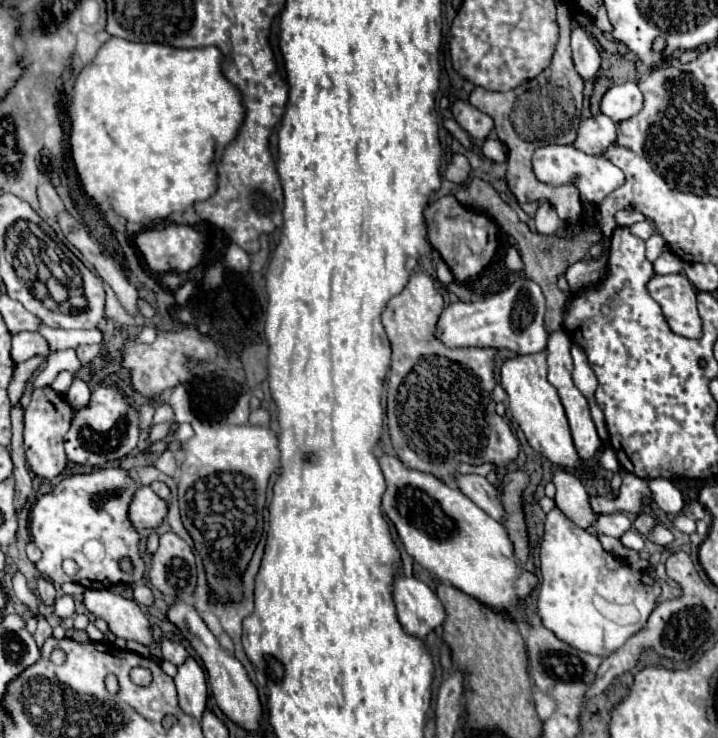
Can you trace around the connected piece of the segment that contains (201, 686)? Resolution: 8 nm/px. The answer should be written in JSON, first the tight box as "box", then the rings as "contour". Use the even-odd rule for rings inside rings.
{"box":[174,656,208,718],"contour":[[[188,656],[182,666],[178,666],[178,672],[174,676],[178,700],[186,714],[192,714],[196,718],[202,716],[202,708],[206,708],[208,700],[208,686],[206,686],[206,674],[200,662],[194,656]]]}

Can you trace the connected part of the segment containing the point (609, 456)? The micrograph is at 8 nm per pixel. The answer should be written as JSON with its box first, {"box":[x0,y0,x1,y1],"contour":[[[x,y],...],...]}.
{"box":[600,448,620,472],"contour":[[[608,448],[608,450],[602,452],[602,456],[600,456],[600,464],[602,464],[606,470],[612,470],[612,472],[616,472],[616,470],[620,468],[618,458],[616,458],[616,452],[614,452],[612,448]]]}

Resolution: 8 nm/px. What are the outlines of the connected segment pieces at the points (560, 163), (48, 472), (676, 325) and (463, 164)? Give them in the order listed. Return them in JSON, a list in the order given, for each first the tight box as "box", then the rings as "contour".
[{"box":[532,144,624,204],"contour":[[[546,144],[546,146],[536,148],[536,152],[532,156],[532,166],[534,166],[536,178],[540,182],[544,182],[544,184],[562,186],[562,184],[574,180],[578,190],[580,190],[580,200],[592,202],[592,204],[598,204],[614,188],[618,188],[622,184],[622,180],[624,180],[622,170],[618,166],[610,164],[606,158],[588,156],[584,152],[578,152],[574,146],[562,146],[562,144]]]},{"box":[24,386,74,480],"contour":[[[50,386],[36,388],[32,392],[32,400],[26,406],[26,414],[24,414],[24,450],[26,450],[26,462],[36,476],[52,480],[62,472],[62,468],[68,460],[64,454],[62,438],[70,428],[72,414],[74,414],[74,410],[72,410],[70,402],[64,396],[60,396],[58,392],[54,392]]]},{"box":[648,274,702,338],"contour":[[[684,274],[654,276],[648,282],[648,292],[660,304],[674,334],[684,338],[702,336],[702,318],[696,310],[696,290]]]},{"box":[444,154,470,184],"contour":[[[454,154],[452,160],[450,160],[450,164],[448,164],[446,170],[444,170],[444,178],[450,180],[450,182],[462,184],[462,182],[468,180],[468,176],[470,176],[470,164],[468,164],[466,156]]]}]

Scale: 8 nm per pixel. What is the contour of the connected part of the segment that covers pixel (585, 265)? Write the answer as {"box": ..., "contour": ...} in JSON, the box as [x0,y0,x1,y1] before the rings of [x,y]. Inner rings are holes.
{"box":[568,236,610,292],"contour":[[[610,236],[606,238],[606,254],[602,258],[592,260],[592,262],[576,262],[576,264],[568,266],[568,284],[570,284],[572,292],[578,292],[586,286],[592,286],[604,276],[608,246],[610,246]]]}

